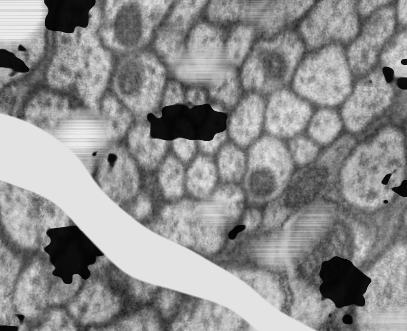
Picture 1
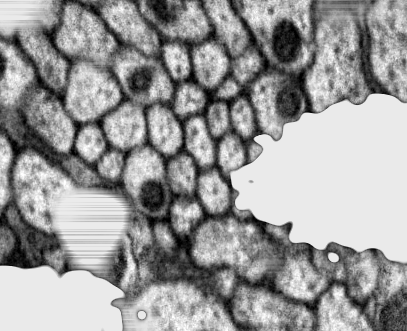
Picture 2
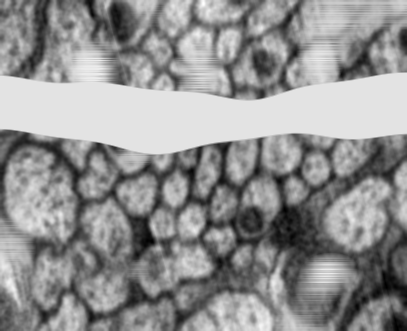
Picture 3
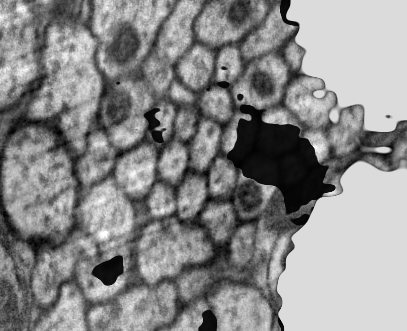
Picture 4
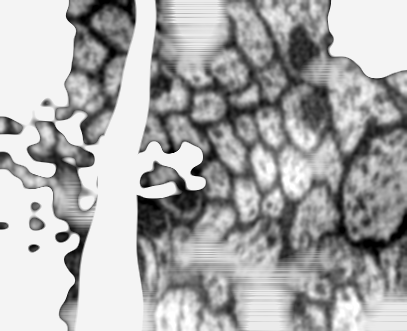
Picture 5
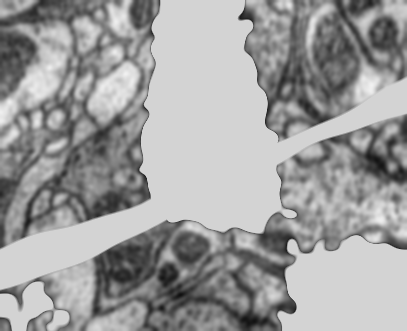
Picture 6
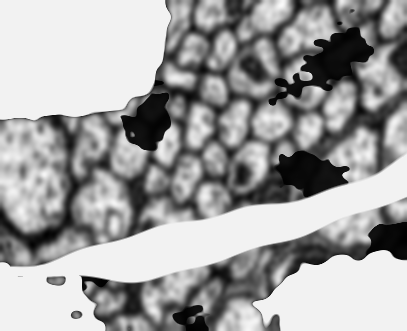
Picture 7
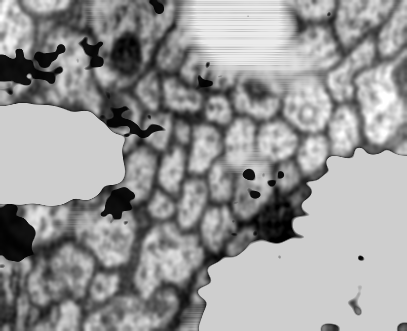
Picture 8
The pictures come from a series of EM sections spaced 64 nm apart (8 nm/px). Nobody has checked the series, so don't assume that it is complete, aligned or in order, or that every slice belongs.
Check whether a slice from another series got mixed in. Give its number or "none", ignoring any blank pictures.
6

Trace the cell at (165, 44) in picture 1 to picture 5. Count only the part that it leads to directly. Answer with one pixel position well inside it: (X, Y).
(272, 79)

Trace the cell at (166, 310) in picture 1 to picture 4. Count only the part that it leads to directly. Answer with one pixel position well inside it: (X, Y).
(193, 284)

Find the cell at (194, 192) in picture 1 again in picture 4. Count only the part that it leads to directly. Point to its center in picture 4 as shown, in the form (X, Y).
(192, 194)

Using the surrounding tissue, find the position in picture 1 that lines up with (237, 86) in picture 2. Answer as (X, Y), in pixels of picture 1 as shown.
(177, 70)

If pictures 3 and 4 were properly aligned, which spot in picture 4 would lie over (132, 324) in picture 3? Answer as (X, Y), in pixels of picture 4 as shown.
(132, 310)

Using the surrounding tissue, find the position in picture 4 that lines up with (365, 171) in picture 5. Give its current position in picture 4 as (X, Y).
(52, 170)

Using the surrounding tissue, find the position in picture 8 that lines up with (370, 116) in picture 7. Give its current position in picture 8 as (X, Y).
(376, 145)

